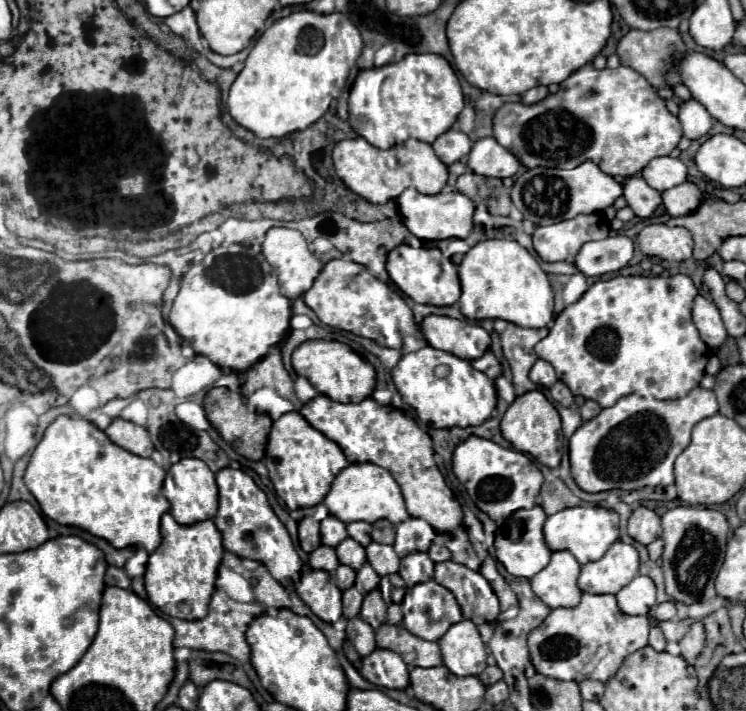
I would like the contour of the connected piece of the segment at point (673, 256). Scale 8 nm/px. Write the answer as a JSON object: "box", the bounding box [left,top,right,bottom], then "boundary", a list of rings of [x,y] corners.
{"box":[638,224,692,262],"boundary":[[[650,224],[638,234],[638,246],[646,256],[658,256],[668,262],[692,258],[692,236],[684,228]]]}

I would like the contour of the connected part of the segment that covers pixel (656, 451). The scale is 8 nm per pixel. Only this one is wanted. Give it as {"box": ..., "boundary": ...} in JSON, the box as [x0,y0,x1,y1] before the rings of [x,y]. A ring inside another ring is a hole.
{"box":[568,386,718,492],"boundary":[[[696,386],[690,390],[688,396],[678,400],[656,400],[644,398],[638,394],[630,394],[620,398],[614,406],[604,408],[596,418],[584,422],[570,438],[568,452],[570,452],[570,466],[576,484],[584,492],[602,492],[602,490],[636,490],[646,486],[650,472],[654,470],[654,486],[668,486],[674,484],[674,460],[676,456],[690,444],[690,432],[696,422],[714,416],[718,412],[718,402],[712,390]]]}

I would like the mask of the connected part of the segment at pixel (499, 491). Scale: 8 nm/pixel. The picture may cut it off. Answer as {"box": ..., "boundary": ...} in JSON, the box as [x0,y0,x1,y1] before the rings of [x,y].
{"box":[452,436,542,520],"boundary":[[[470,436],[456,446],[452,468],[458,480],[466,486],[468,496],[474,500],[474,504],[482,512],[490,514],[492,520],[506,518],[520,508],[532,508],[542,486],[542,472],[528,454],[502,448],[496,442],[480,436]]]}

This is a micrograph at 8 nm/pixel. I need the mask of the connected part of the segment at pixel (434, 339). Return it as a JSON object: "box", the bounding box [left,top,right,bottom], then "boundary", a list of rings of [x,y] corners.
{"box":[422,316,490,360],"boundary":[[[426,316],[422,320],[426,342],[464,360],[476,360],[490,348],[490,334],[478,326],[448,316]]]}

